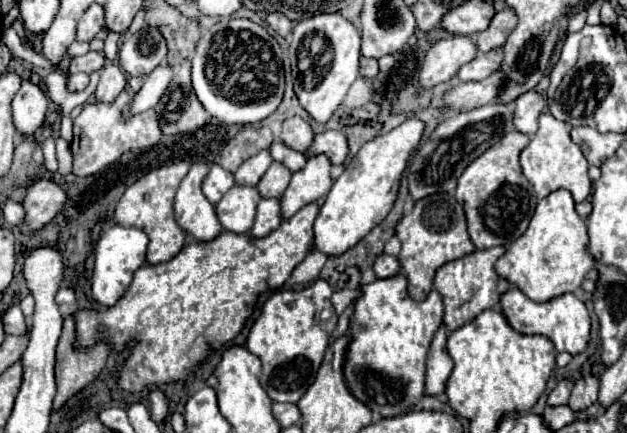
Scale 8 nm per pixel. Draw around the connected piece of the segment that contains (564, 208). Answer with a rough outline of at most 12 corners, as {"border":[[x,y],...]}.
{"border":[[571,192],[537,204],[495,270],[533,302],[581,288],[591,262]]}

